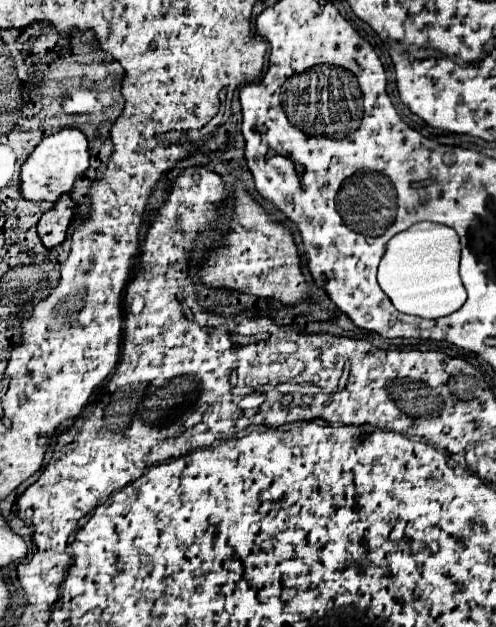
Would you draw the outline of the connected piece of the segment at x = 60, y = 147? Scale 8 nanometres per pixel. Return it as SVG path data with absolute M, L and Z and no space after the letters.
M64 128L54 136L44 138L28 156L28 160L22 164L22 176L20 176L22 196L34 202L42 200L56 202L62 194L72 192L74 182L88 170L88 160L90 160L90 146L86 136L78 128Z

